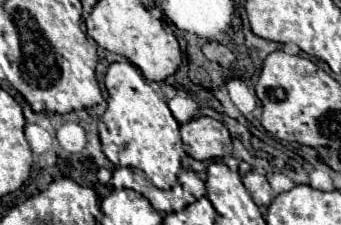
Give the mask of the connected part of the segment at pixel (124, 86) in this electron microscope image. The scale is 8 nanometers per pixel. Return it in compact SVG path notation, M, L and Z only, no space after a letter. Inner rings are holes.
M130 62L110 64L104 84L110 98L106 112L98 120L98 132L106 158L114 166L132 166L142 170L156 188L168 190L175 186L184 148L180 124L174 120L164 96L156 92Z

